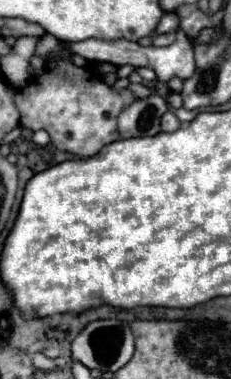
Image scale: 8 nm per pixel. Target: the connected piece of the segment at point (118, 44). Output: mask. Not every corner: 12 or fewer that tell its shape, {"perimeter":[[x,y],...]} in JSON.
{"perimeter":[[183,31],[169,47],[85,39],[65,43],[87,61],[149,67],[159,81],[189,79],[193,45]]}

